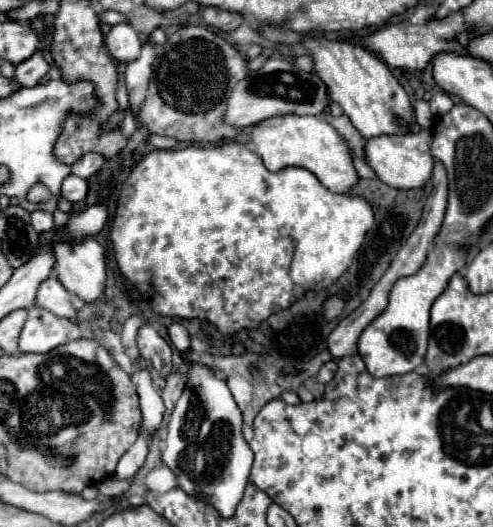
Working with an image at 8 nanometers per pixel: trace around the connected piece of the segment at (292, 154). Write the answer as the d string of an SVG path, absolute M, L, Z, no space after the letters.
M312 115L270 117L254 125L252 143L256 145L256 153L264 159L264 165L270 171L280 171L288 165L304 167L312 171L320 179L320 183L332 193L348 193L360 179L354 169L354 159L348 141L322 117Z

